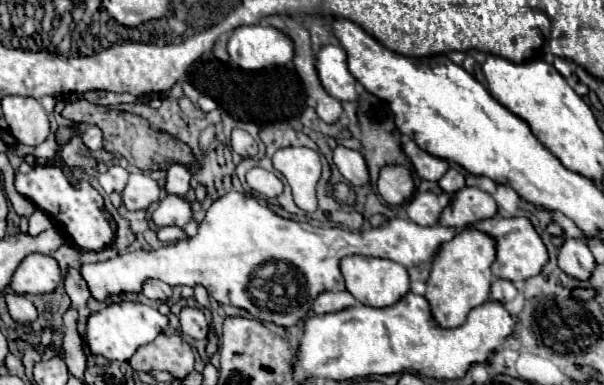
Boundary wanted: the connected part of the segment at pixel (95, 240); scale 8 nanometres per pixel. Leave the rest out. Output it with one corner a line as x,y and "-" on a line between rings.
34,166
30,174
16,174
16,190
42,212
46,212
56,228
60,224
64,234
68,234
70,242
80,250
100,252
114,242
116,234
104,214
104,198
88,180
78,178
76,184
72,184
64,170
58,166

